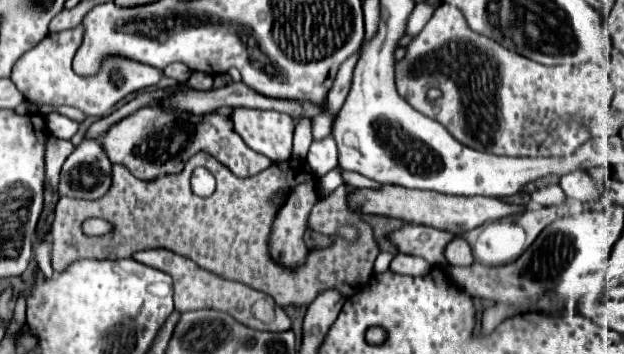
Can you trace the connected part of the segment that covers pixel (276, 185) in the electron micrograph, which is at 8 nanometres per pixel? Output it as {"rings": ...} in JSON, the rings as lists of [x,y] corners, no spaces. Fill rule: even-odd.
{"rings":[[[197,153],[193,155],[181,173],[177,175],[163,175],[159,179],[153,181],[141,181],[135,175],[131,175],[125,167],[121,165],[113,165],[111,169],[111,181],[113,185],[109,187],[109,191],[101,197],[101,199],[71,199],[71,197],[61,197],[55,209],[55,219],[51,223],[51,265],[57,273],[61,273],[69,263],[79,261],[79,259],[121,259],[121,257],[131,257],[133,253],[141,251],[141,249],[169,249],[173,253],[185,255],[189,259],[193,259],[197,265],[225,277],[231,281],[241,281],[253,289],[259,289],[267,295],[271,295],[275,299],[277,305],[309,305],[317,293],[321,293],[323,289],[337,289],[341,291],[345,297],[355,295],[357,291],[361,291],[371,275],[373,275],[373,261],[379,255],[379,247],[373,239],[373,229],[361,221],[359,217],[353,217],[357,213],[349,213],[347,211],[347,193],[351,191],[351,187],[341,185],[339,191],[333,191],[333,195],[319,199],[309,215],[309,227],[325,233],[325,235],[337,235],[337,229],[343,225],[353,225],[357,229],[357,239],[355,241],[347,241],[343,237],[335,239],[335,245],[329,249],[315,249],[309,253],[307,261],[303,267],[299,269],[287,269],[279,263],[275,263],[269,257],[267,251],[267,241],[269,241],[269,231],[271,231],[271,223],[277,215],[277,207],[273,207],[273,203],[269,201],[275,193],[291,193],[293,185],[297,183],[313,183],[317,185],[317,179],[313,175],[313,171],[309,171],[309,165],[305,161],[299,163],[299,159],[289,159],[289,161],[281,161],[281,163],[273,163],[269,169],[261,171],[259,175],[253,177],[235,177],[225,165],[221,165],[217,159],[213,159],[209,153]],[[195,167],[207,167],[215,177],[217,177],[217,189],[211,197],[199,197],[191,191],[189,185],[189,177],[193,173]],[[89,217],[101,217],[107,219],[115,225],[115,231],[101,235],[101,237],[87,237],[81,233],[81,223]]]}

